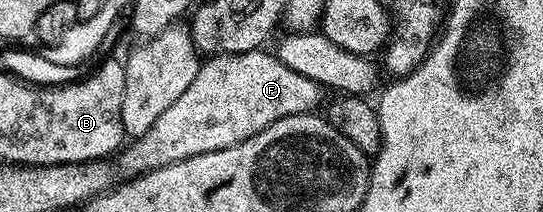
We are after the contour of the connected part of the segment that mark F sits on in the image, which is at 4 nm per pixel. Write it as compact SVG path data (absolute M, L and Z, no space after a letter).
M254 49L248 53L226 53L221 57L204 60L193 83L185 87L181 99L177 99L177 103L173 103L173 107L169 107L161 115L161 119L157 119L157 123L149 127L149 131L134 138L130 142L131 146L128 144L118 154L119 173L122 176L120 178L134 179L151 169L160 169L181 159L189 159L193 155L205 155L209 151L221 151L225 147L233 147L242 141L250 141L261 131L265 131L265 127L277 123L277 119L318 110L320 108L318 105L324 104L324 87L313 79L291 70L285 63L279 61L274 52L267 52L263 49Z

